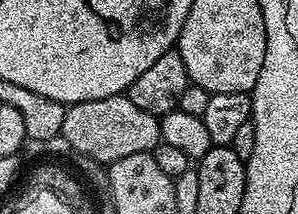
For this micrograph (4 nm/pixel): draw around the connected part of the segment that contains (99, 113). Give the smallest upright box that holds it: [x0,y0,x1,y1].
[60,94,161,164]

